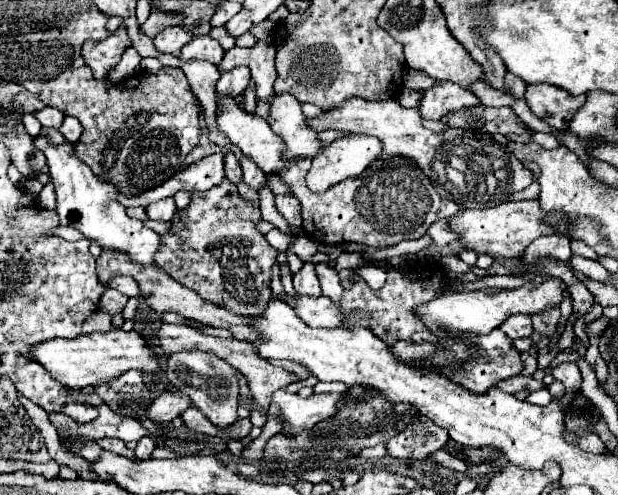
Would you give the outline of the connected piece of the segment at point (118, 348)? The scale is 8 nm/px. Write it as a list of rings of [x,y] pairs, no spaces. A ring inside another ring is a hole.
[[[110,330],[110,332],[96,332],[90,336],[80,336],[74,340],[64,340],[64,338],[54,338],[48,342],[42,342],[40,346],[32,348],[32,358],[36,358],[44,368],[64,386],[74,388],[74,390],[84,390],[84,388],[94,388],[98,384],[108,384],[110,380],[118,378],[120,374],[126,374],[128,370],[138,370],[156,384],[158,372],[160,372],[160,362],[156,358],[156,352],[152,346],[140,336],[136,330],[124,332],[124,330]]]

